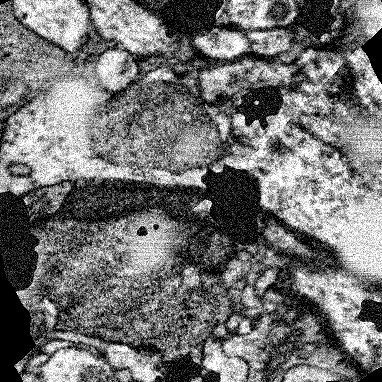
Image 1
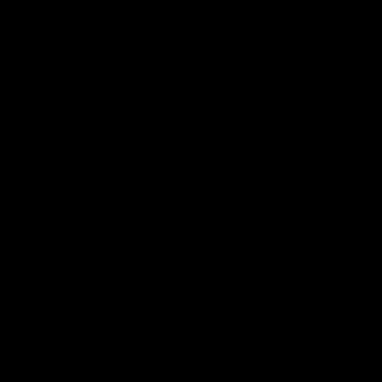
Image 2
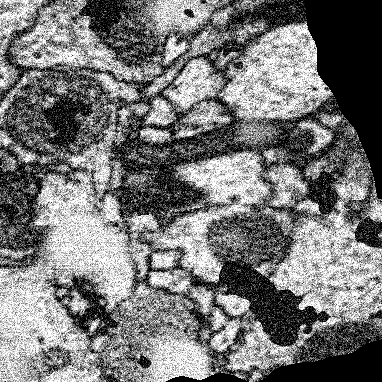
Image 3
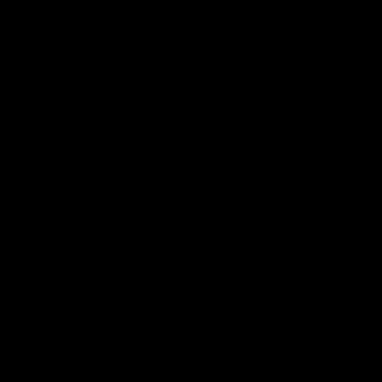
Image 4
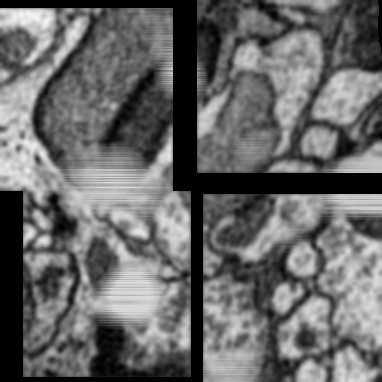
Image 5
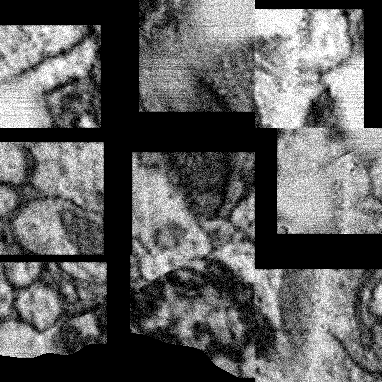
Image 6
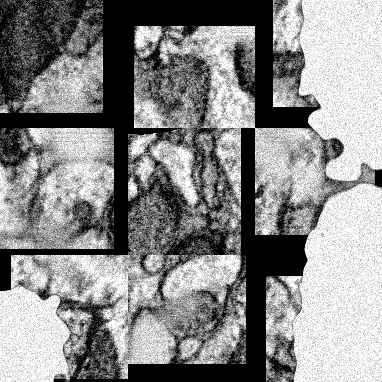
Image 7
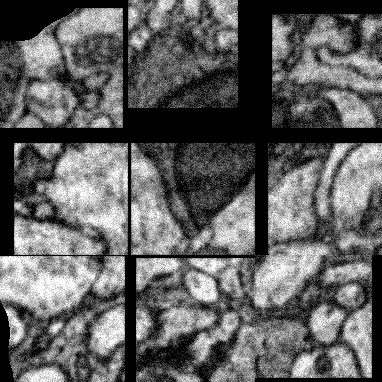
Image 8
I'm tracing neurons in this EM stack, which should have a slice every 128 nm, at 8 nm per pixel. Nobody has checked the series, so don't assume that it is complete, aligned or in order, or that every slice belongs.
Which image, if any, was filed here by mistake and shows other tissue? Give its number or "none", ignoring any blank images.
3

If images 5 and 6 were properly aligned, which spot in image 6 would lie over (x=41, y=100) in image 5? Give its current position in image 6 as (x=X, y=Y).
(x=263, y=102)

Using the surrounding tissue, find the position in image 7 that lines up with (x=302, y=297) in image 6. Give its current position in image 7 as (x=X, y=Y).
(x=93, y=332)

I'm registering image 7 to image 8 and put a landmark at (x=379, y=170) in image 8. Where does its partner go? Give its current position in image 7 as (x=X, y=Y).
(x=76, y=196)

